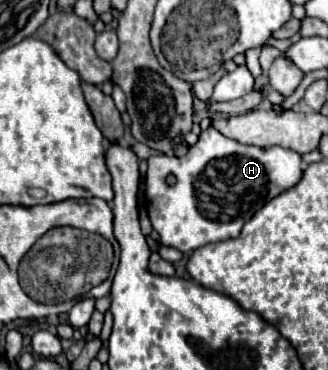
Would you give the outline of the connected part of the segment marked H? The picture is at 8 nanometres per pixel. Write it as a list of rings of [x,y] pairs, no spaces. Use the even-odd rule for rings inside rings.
[[[215,128],[201,132],[199,142],[187,150],[185,156],[175,158],[167,154],[155,154],[147,160],[147,178],[145,178],[145,198],[147,198],[147,214],[155,232],[159,232],[161,244],[171,246],[181,252],[193,252],[205,244],[237,238],[243,224],[263,206],[267,200],[279,196],[281,192],[293,188],[301,176],[301,156],[293,150],[271,146],[271,148],[257,148],[257,146],[243,146],[231,138],[225,138]],[[175,174],[177,184],[167,186],[165,176]]]

